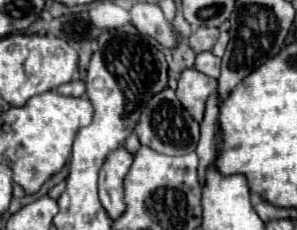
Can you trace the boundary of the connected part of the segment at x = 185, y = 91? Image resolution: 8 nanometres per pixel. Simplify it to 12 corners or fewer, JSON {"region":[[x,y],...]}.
{"region":[[190,68],[180,74],[176,96],[196,122],[216,92],[214,78]]}

